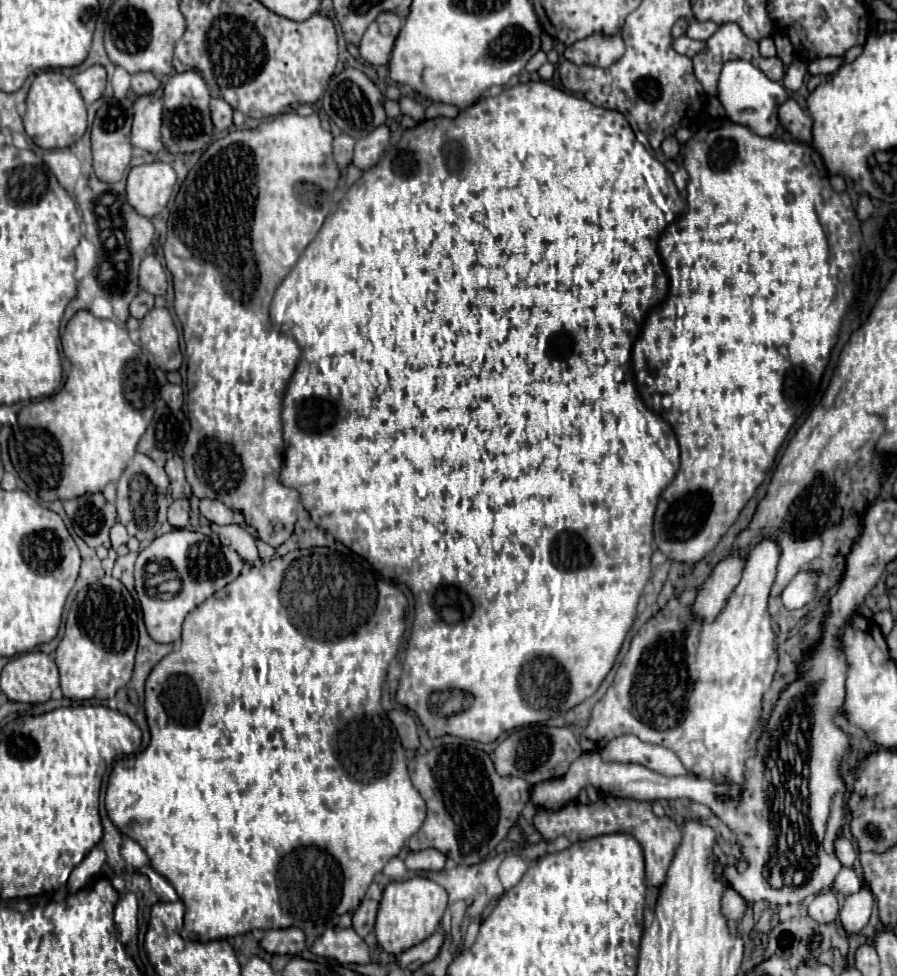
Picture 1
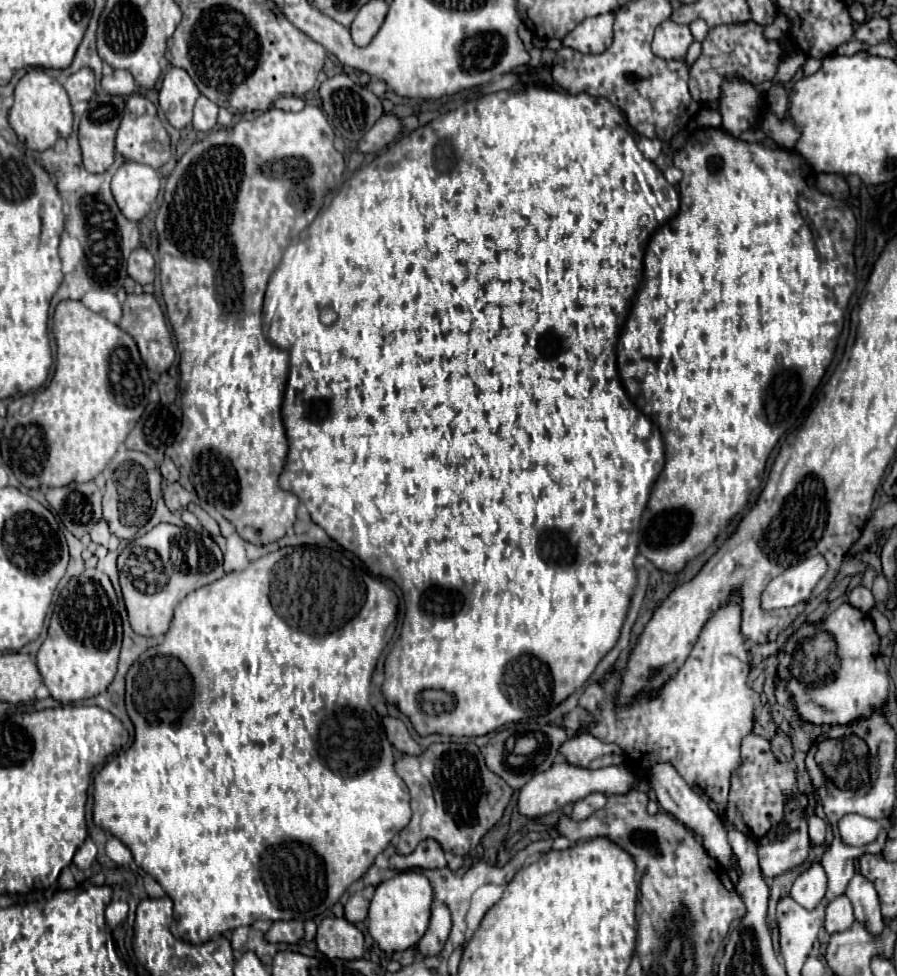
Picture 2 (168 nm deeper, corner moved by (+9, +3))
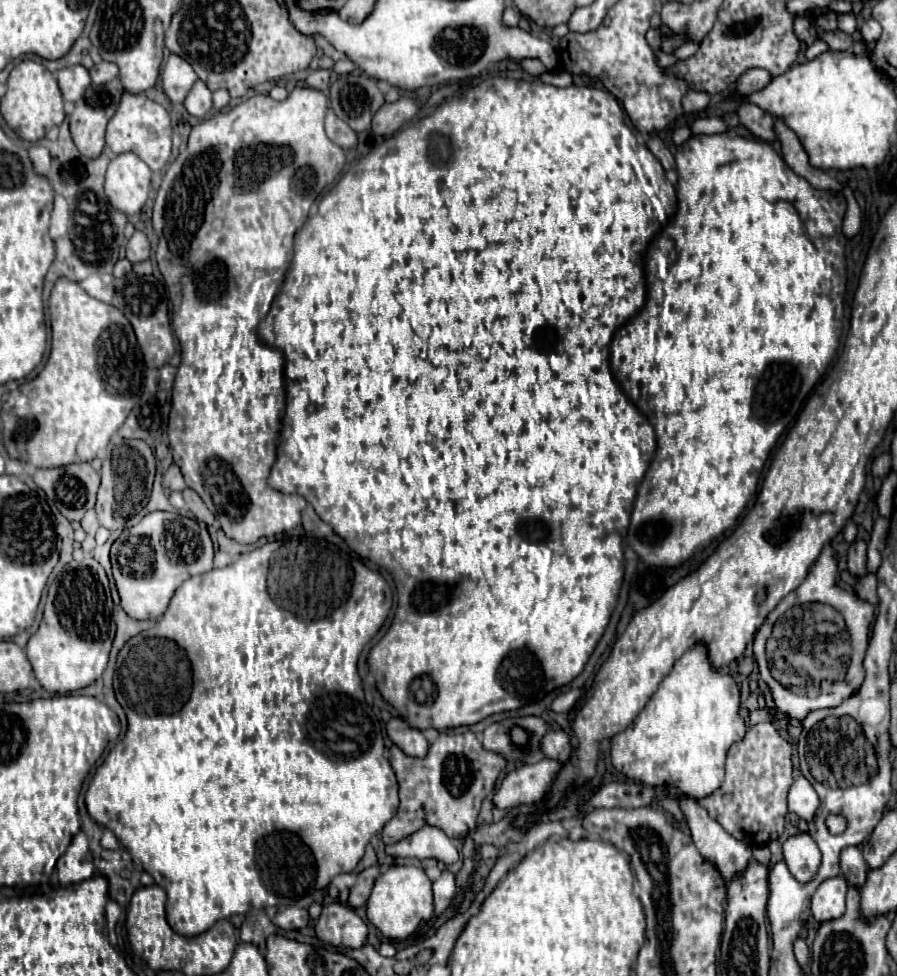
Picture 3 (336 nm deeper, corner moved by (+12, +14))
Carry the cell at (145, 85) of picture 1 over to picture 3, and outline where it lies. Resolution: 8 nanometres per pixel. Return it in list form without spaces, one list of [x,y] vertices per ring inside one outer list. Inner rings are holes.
[[[102,62],[90,70],[94,84],[106,84],[118,76],[118,66],[112,62]]]

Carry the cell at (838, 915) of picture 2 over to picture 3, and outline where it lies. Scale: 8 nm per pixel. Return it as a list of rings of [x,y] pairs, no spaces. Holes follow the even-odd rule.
[[[842,876],[824,880],[812,896],[812,916],[816,922],[826,922],[840,918],[844,914],[848,884]]]

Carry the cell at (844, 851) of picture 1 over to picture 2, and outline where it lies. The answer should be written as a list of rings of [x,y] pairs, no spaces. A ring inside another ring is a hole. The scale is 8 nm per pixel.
[[[811,815],[809,817],[809,837],[815,845],[823,845],[825,843],[825,831],[827,831],[827,825],[821,817],[817,815]]]

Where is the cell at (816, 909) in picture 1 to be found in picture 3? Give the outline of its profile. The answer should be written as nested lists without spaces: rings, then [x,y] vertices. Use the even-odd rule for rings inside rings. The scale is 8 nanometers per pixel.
[[[808,832],[790,836],[784,844],[784,860],[788,870],[798,882],[808,882],[814,878],[820,866],[820,850]]]

